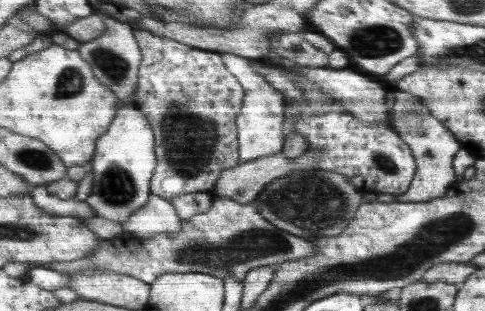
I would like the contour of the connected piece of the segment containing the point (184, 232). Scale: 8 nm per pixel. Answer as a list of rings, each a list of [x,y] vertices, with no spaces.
[[[213,195],[213,203],[206,212],[183,219],[182,230],[152,235],[150,239],[138,239],[120,235],[103,239],[103,245],[90,257],[56,262],[51,265],[56,271],[112,271],[118,274],[139,277],[148,284],[166,273],[204,273],[216,278],[232,276],[243,282],[250,269],[264,265],[278,265],[286,260],[296,260],[316,254],[316,246],[310,241],[280,230],[271,221],[264,219],[254,204],[240,204]]]

